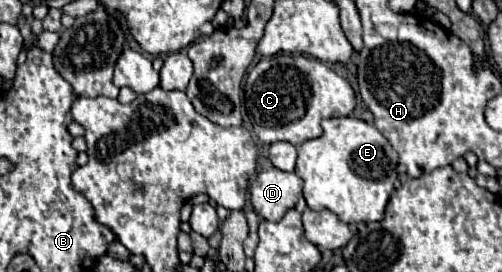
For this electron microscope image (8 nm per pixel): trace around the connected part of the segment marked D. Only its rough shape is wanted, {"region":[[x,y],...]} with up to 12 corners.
{"region":[[278,168],[250,184],[258,214],[278,222],[302,194],[302,178]]}

